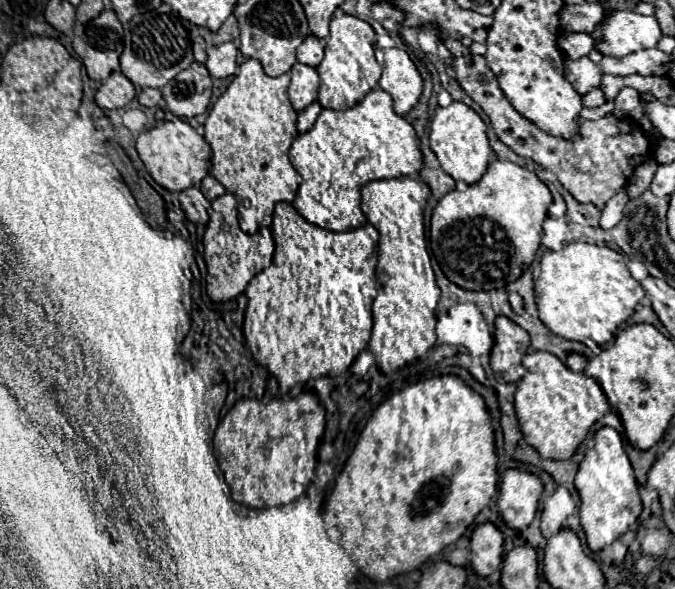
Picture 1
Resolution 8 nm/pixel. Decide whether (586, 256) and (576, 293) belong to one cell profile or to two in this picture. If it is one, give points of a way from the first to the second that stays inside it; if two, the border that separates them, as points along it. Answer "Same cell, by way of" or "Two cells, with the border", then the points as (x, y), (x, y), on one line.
Same cell, by way of (580, 275)

